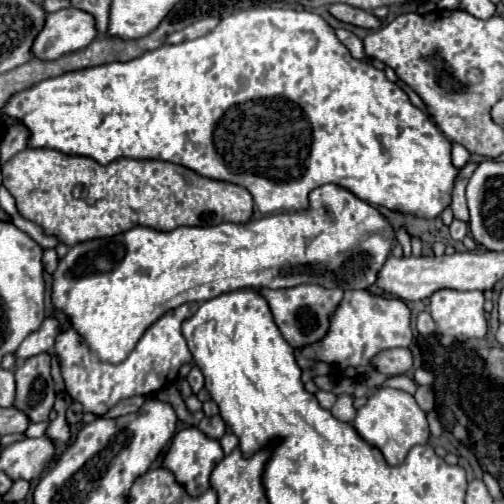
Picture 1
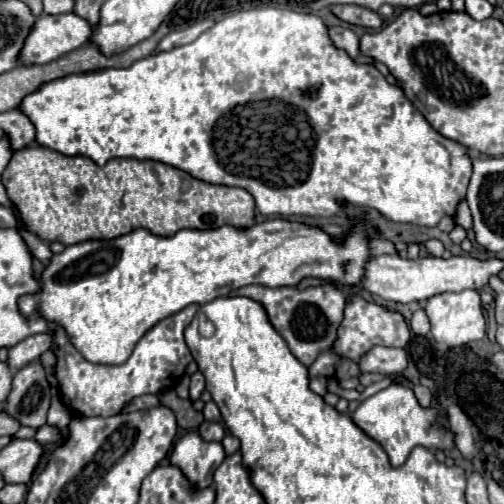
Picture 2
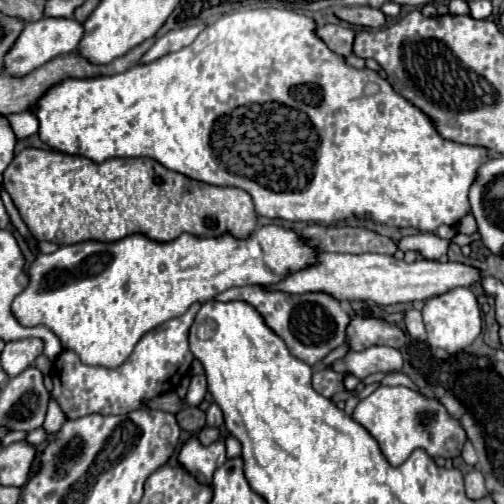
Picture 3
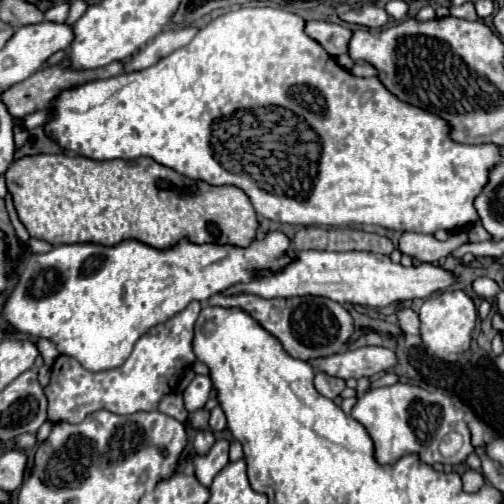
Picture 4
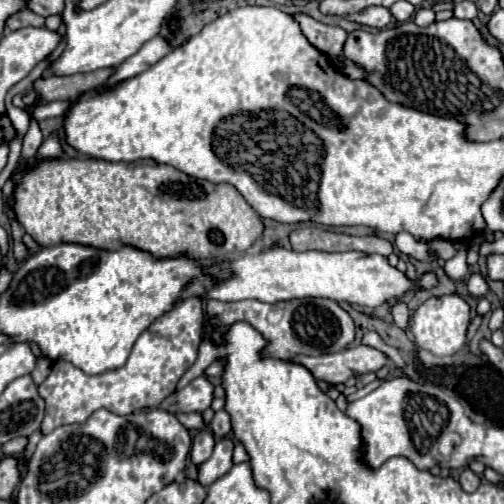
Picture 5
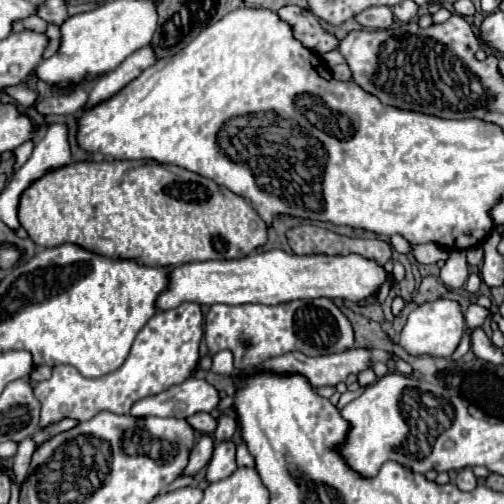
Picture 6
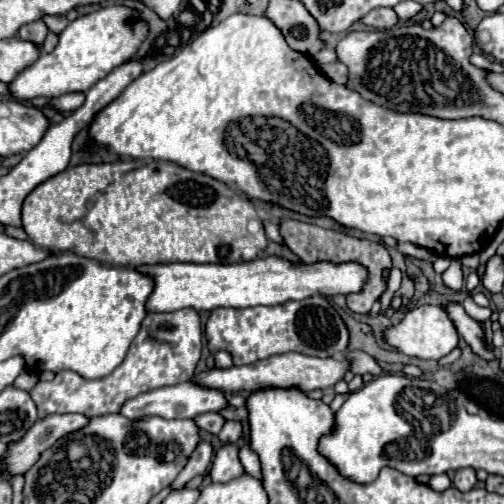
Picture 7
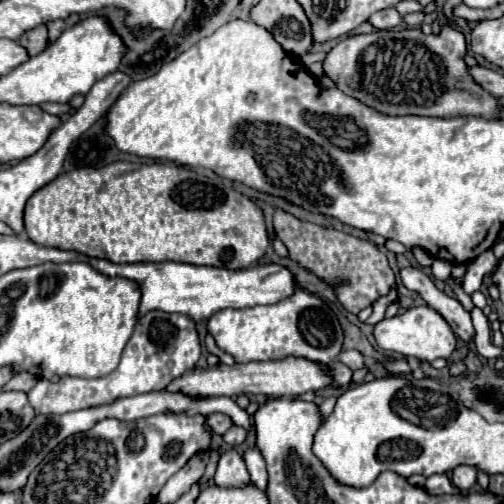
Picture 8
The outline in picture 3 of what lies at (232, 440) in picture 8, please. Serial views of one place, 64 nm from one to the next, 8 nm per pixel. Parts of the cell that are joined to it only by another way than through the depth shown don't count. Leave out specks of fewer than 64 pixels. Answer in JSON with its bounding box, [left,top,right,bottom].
[206,404,224,428]

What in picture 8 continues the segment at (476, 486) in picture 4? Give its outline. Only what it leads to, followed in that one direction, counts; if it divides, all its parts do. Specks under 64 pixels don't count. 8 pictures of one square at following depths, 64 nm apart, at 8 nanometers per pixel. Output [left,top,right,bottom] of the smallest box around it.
[452,464,478,490]

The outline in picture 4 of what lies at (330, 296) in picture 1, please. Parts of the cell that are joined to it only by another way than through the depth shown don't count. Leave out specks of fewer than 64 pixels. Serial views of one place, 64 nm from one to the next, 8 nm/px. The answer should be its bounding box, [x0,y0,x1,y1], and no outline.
[210,296,354,360]

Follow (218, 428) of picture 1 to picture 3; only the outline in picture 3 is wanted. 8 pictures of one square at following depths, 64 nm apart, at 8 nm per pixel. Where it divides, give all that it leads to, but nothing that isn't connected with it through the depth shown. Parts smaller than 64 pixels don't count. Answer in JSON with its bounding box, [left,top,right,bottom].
[198,426,220,446]

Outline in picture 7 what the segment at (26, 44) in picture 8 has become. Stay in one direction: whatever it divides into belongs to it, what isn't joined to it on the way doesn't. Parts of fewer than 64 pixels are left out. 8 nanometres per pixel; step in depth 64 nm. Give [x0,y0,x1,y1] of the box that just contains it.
[18,20,48,50]

